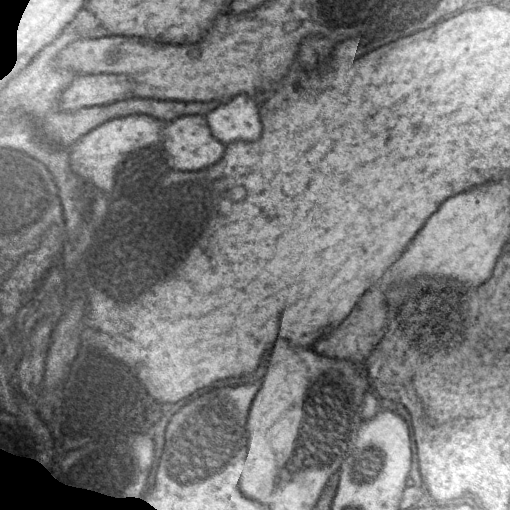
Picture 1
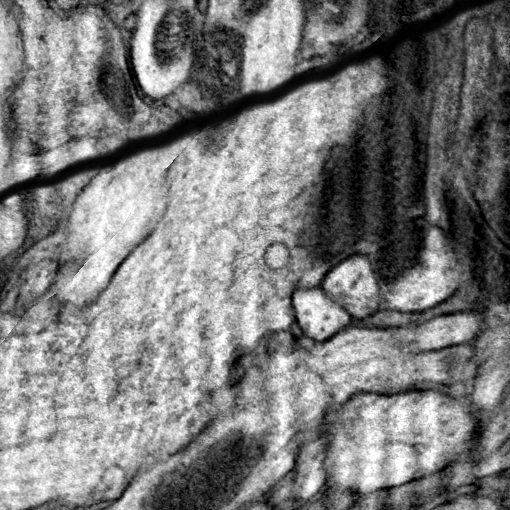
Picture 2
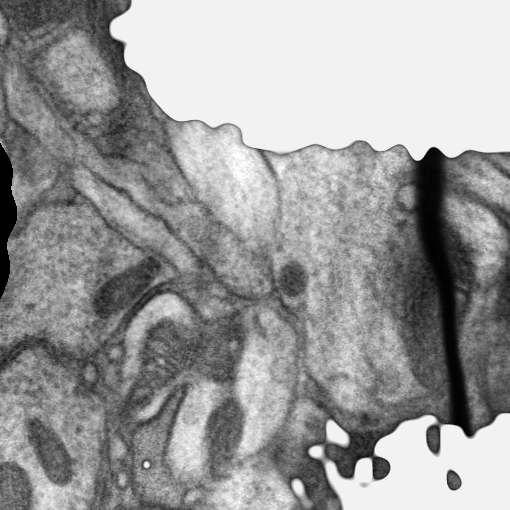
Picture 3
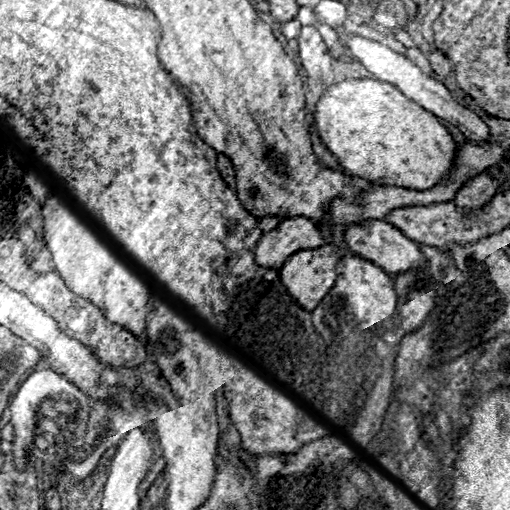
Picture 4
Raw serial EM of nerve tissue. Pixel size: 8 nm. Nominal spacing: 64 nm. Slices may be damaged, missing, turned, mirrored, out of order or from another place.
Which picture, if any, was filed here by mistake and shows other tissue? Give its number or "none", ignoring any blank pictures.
none

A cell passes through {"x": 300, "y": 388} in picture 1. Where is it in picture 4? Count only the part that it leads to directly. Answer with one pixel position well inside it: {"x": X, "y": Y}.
{"x": 165, "y": 468}

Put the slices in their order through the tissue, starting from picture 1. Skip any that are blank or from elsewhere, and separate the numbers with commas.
1, 2, 3, 4

